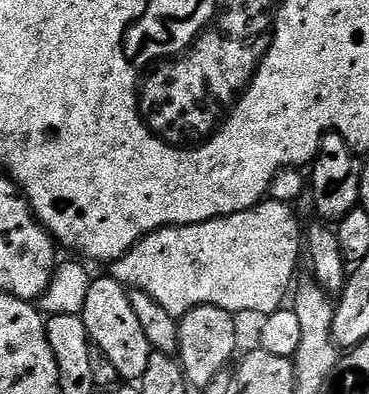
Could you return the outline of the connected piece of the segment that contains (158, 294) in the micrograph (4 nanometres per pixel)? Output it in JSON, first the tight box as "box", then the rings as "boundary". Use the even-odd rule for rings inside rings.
{"box":[112,201,303,317],"boundary":[[[262,201],[246,211],[236,211],[223,219],[212,219],[186,227],[161,227],[155,233],[144,235],[123,258],[113,260],[112,278],[127,289],[143,289],[147,297],[155,297],[167,313],[186,315],[191,309],[215,305],[224,311],[250,311],[264,317],[282,310],[281,303],[294,286],[297,262],[303,259],[303,227],[294,208],[288,203]]]}

